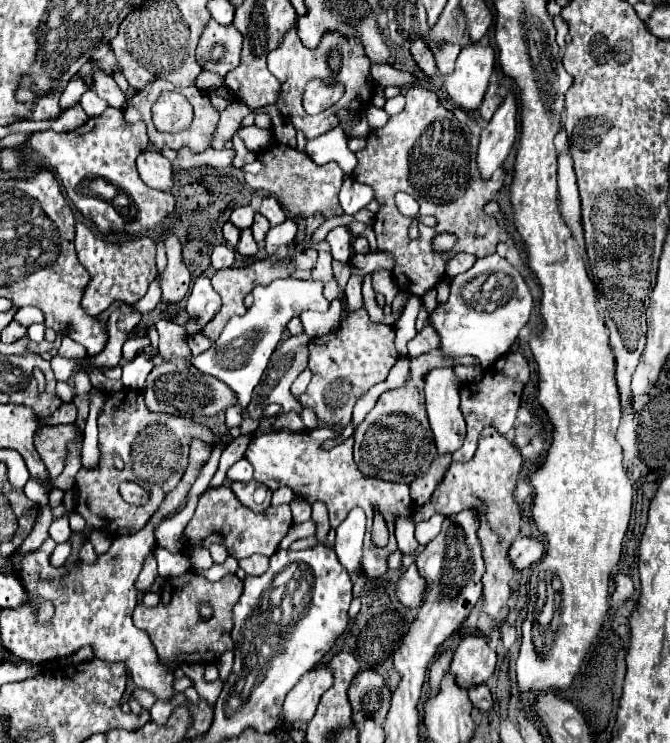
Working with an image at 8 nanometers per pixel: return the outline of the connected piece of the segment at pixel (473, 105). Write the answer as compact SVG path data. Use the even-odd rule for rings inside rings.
M465 44L455 62L455 70L443 78L447 98L469 114L479 110L493 68L495 52L491 46Z

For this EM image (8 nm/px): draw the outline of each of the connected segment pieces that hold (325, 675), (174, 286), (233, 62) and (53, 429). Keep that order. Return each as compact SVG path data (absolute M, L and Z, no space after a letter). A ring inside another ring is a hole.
M327 664L317 666L301 676L299 684L287 694L283 712L287 720L311 720L317 710L319 698L325 690L333 686L333 672Z
M165 234L163 244L167 250L167 266L165 266L165 272L161 274L161 282L159 282L161 302L165 302L167 306L175 306L189 292L191 274L189 274L187 266L183 264L179 238L173 234Z
M209 20L199 46L197 56L203 70L225 76L241 64L241 34L231 26L221 26L215 20Z
M59 424L59 426L43 426L35 436L35 448L47 468L51 478L57 478L63 470L65 460L65 444L75 438L73 424Z

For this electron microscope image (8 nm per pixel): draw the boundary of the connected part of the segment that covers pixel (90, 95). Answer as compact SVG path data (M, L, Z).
M87 90L83 96L81 96L81 100L79 100L79 104L83 106L83 110L85 110L85 114L91 118L91 116L99 116L109 104L105 102L105 100L101 100L93 90Z

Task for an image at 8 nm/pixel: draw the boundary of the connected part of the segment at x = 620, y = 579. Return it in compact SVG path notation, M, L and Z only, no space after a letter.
M617 572L613 580L615 580L615 592L617 594L623 594L623 598L627 598L627 596L631 596L635 592L633 590L633 582L631 582L631 578L627 574Z

